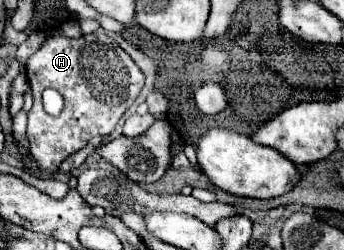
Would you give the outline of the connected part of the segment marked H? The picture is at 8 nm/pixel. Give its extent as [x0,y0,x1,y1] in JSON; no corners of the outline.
[27,33,145,173]

